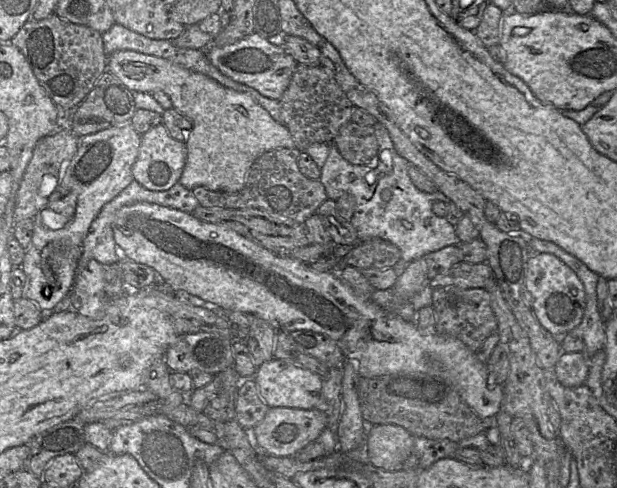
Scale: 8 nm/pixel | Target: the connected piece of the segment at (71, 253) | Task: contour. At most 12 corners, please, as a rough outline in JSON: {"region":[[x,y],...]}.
{"region":[[131,123],[79,137],[20,267],[43,313],[71,292],[92,221],[134,180]]}

